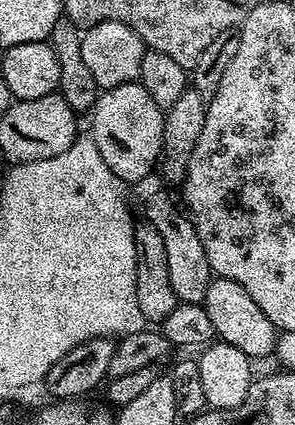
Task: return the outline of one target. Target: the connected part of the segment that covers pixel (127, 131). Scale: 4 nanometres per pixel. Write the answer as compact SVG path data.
M140 82L124 83L123 85L108 87L98 94L96 105L91 112L90 132L96 141L97 153L103 157L104 163L117 177L126 184L133 185L143 180L161 159L162 133L165 124L164 110L155 104L147 89L143 89Z

